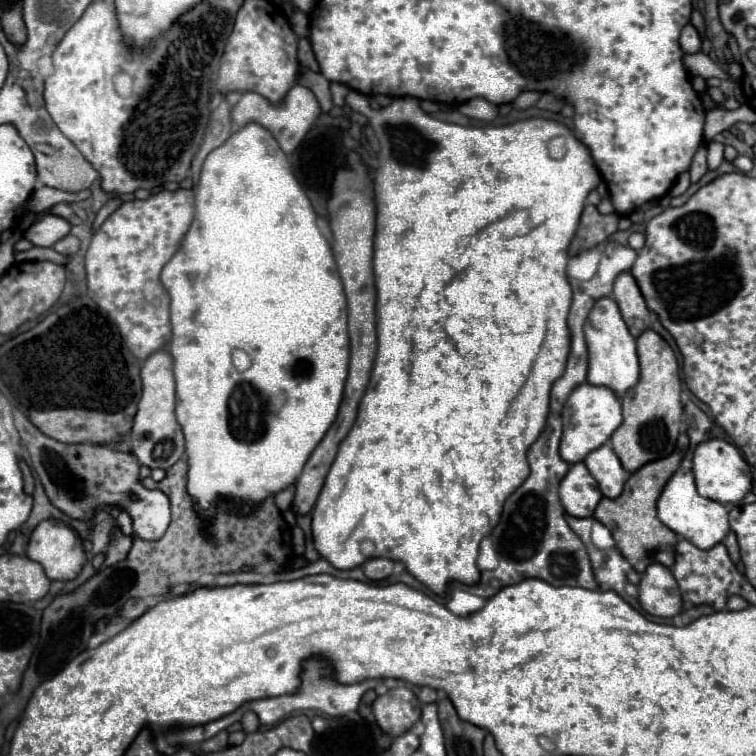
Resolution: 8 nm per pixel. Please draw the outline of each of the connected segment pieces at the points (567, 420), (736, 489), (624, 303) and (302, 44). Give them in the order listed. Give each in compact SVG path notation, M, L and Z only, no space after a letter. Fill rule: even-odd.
M588 382L576 386L576 390L572 390L562 410L564 434L560 440L560 456L568 464L582 462L588 452L610 440L612 432L620 426L620 422L622 422L622 406L614 390L610 390L608 386L594 386Z
M710 438L706 442L700 442L694 450L694 458L692 458L692 472L696 478L696 488L698 494L710 500L716 500L720 504L726 502L740 502L746 492L752 488L752 470L746 464L746 460L742 458L740 450L722 440L722 438Z
M624 270L618 274L614 282L614 300L618 302L622 318L632 336L640 336L646 328L650 328L650 310L632 272Z
M300 38L300 42L298 42L298 60L300 60L300 66L302 68L310 68L312 72L318 72L320 70L318 68L318 62L314 58L314 52L310 48L308 38Z

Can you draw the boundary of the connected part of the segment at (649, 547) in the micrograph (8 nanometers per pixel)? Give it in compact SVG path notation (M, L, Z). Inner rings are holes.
M682 448L672 452L668 458L648 462L648 466L642 466L640 470L636 470L636 474L630 474L630 478L626 480L624 490L618 498L602 498L594 510L594 518L600 520L612 532L612 536L616 540L616 548L624 554L624 558L640 574L652 562L660 562L666 568L670 568L674 564L674 548L676 548L678 536L658 520L656 500L658 500L664 484L668 482L668 478L678 470L680 460L682 460Z

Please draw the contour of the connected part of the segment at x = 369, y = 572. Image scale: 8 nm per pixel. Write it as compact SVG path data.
M370 558L362 566L366 578L372 580L372 582L386 580L392 574L392 568L394 568L394 562L388 560L388 558Z

